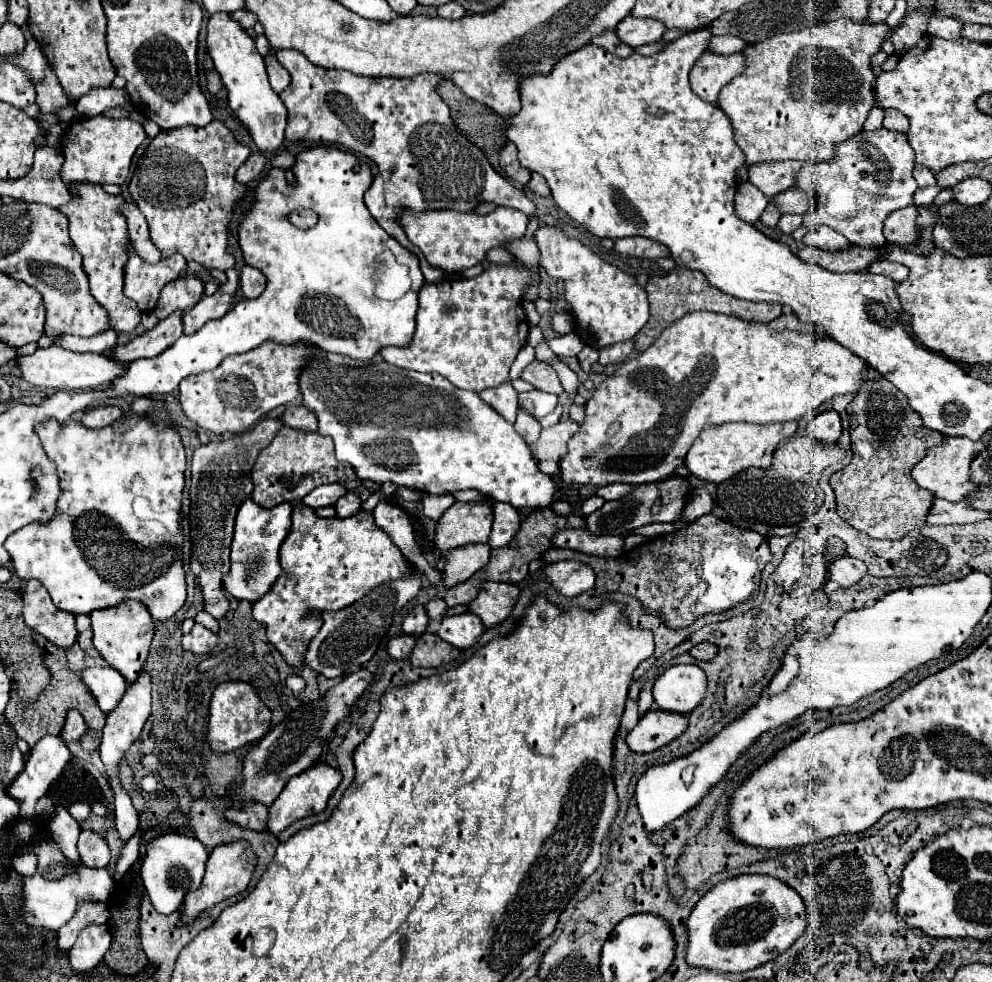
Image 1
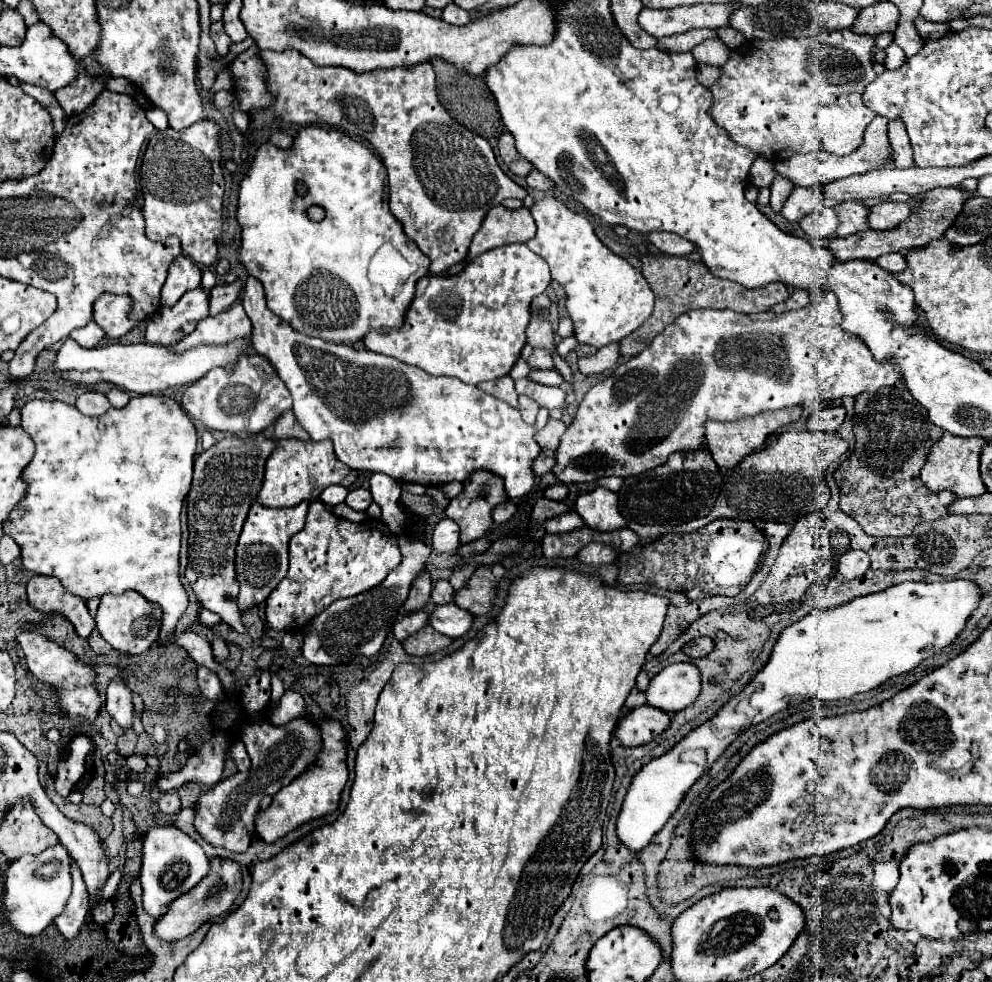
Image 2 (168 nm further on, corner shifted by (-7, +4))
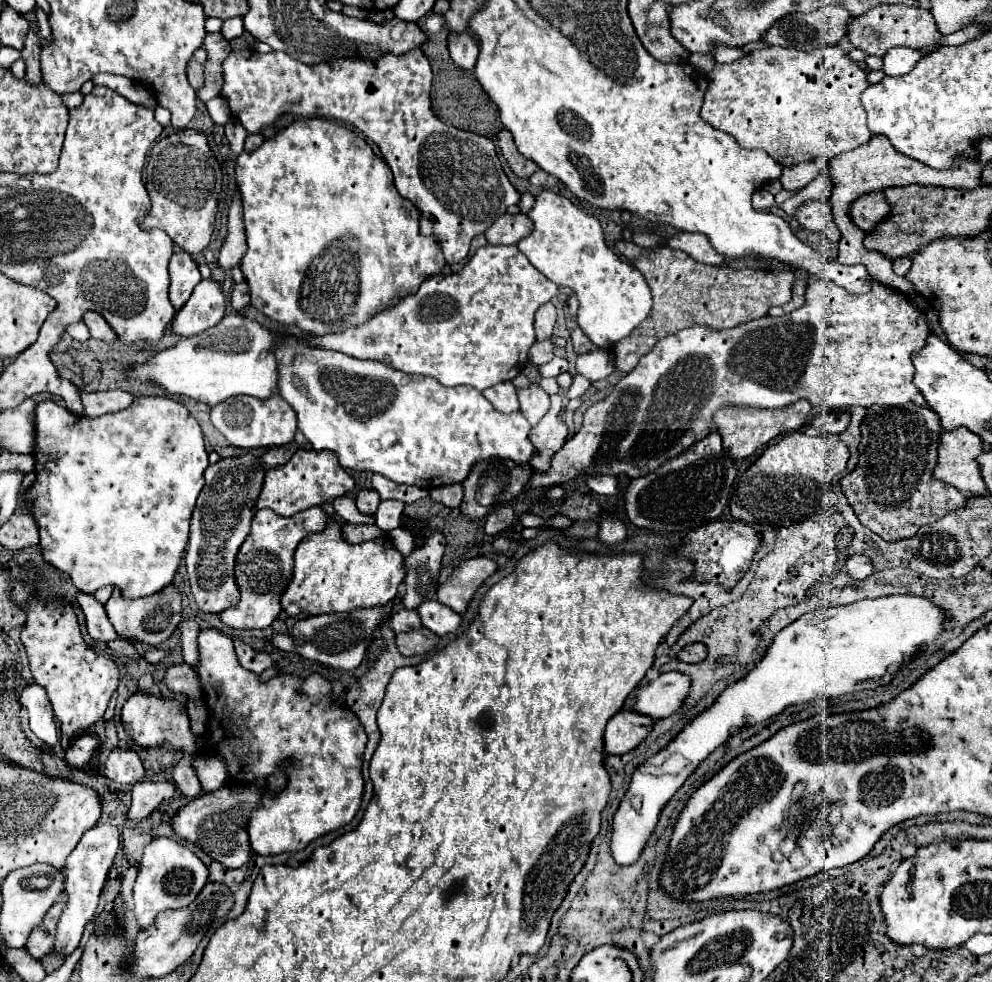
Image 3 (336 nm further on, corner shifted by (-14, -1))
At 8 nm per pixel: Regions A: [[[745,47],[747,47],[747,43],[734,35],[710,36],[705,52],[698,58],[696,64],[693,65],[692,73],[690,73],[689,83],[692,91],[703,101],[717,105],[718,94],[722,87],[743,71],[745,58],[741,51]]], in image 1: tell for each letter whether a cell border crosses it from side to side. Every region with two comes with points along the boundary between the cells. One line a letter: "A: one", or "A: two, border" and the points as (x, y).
A: two, border (705, 52), (719, 55), (729, 55), (734, 52), (740, 53)

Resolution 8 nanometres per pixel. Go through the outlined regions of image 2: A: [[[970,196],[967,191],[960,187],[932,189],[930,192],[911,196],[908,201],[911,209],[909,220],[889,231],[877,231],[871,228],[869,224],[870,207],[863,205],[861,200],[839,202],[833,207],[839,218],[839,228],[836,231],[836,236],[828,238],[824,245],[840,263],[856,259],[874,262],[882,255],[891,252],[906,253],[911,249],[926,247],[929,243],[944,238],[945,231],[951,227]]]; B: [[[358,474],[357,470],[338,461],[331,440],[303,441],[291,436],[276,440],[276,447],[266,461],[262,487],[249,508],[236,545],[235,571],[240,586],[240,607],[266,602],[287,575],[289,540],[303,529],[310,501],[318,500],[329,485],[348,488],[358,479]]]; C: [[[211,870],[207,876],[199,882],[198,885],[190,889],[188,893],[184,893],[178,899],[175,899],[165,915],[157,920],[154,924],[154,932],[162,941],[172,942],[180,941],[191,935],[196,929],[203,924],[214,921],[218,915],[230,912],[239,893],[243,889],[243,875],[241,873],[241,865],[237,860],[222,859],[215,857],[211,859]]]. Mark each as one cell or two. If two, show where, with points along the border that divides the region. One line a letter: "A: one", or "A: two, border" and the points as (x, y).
A: two, border (870, 228), (852, 234), (836, 236)
B: two, border (257, 499), (269, 507), (288, 507), (302, 500), (309, 502)
C: one

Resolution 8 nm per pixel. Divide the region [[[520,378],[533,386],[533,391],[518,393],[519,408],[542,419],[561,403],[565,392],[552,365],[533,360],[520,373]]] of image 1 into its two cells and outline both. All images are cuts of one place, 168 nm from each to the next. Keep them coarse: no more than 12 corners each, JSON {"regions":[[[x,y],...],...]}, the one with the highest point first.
{"regions":[[[533,360],[520,378],[560,398],[565,392],[552,365]],[[535,388],[518,393],[519,408],[538,420],[552,413],[559,396]]]}

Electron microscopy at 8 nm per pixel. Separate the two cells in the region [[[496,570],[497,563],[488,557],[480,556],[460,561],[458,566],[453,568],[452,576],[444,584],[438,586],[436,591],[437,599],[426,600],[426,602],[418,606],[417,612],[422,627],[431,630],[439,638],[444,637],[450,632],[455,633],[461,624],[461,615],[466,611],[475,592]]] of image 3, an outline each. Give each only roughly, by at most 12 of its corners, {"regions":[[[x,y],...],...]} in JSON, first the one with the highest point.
{"regions":[[[488,557],[460,561],[437,600],[462,615],[497,570]],[[437,599],[426,600],[417,612],[422,627],[439,638],[455,633],[460,614]]]}

